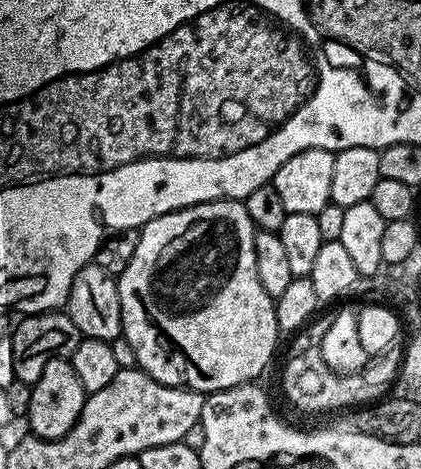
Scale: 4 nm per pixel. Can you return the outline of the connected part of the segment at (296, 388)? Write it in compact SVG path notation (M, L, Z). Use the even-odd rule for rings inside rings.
M317 345L310 346L287 360L282 370L282 390L287 400L306 414L322 414L325 410L338 409L349 411L373 404L389 391L386 389L393 384L394 377L399 377L404 354L398 349L397 345L392 345L384 354L371 357L365 368L357 370L355 374L337 374L328 368L328 364L324 364L321 349Z

